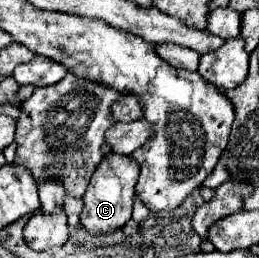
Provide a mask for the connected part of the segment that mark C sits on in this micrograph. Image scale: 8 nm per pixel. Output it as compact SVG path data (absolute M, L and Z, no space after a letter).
M108 154L104 162L96 168L96 172L90 178L90 184L84 194L84 210L80 214L80 224L90 232L90 234L110 234L120 228L130 220L132 216L132 204L134 204L134 186L138 182L140 168L136 162L132 162L128 156L118 156L118 154Z

